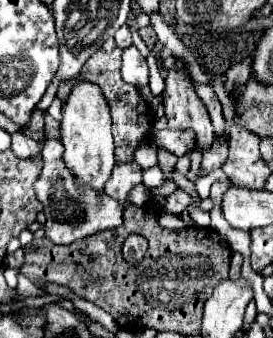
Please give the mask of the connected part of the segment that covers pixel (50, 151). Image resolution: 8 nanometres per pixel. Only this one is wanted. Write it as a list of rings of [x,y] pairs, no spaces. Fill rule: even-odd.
[[[48,139],[42,149],[44,167],[42,173],[34,185],[38,199],[44,203],[44,215],[46,215],[46,237],[56,245],[70,245],[78,239],[84,239],[88,235],[94,235],[104,229],[114,229],[122,225],[122,207],[118,201],[108,197],[106,193],[94,195],[94,201],[82,201],[82,193],[76,189],[72,181],[72,173],[66,169],[62,161],[62,143],[58,139]]]

